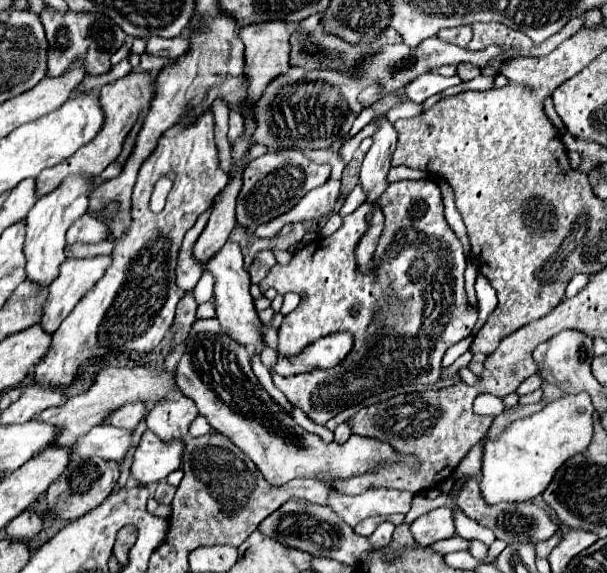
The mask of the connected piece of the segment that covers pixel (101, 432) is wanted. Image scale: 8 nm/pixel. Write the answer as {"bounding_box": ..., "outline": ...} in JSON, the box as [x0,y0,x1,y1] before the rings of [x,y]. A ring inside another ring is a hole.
{"bounding_box":[71,426,131,462],"outline":[[[95,426],[75,444],[71,444],[71,454],[77,456],[101,456],[105,460],[121,462],[131,444],[131,430],[115,426]]]}

